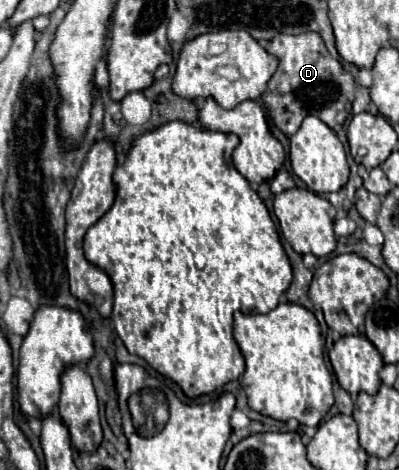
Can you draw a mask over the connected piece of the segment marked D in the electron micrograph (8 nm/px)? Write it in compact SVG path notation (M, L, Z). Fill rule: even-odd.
M304 32L296 36L280 34L270 40L268 52L278 58L280 66L276 74L270 78L266 92L262 94L262 102L280 132L292 136L298 132L302 120L306 116L318 116L330 128L344 124L352 110L354 100L354 78L348 74L338 60L334 60L322 38L316 32Z

